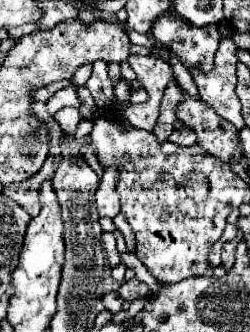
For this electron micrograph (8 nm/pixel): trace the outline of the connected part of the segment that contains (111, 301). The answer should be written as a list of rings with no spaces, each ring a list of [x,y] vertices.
[[[112,291],[112,293],[104,295],[104,297],[102,297],[102,301],[104,301],[106,311],[110,311],[112,315],[114,315],[114,313],[118,313],[118,311],[122,311],[122,299],[118,297],[118,293],[116,293],[116,291]]]

